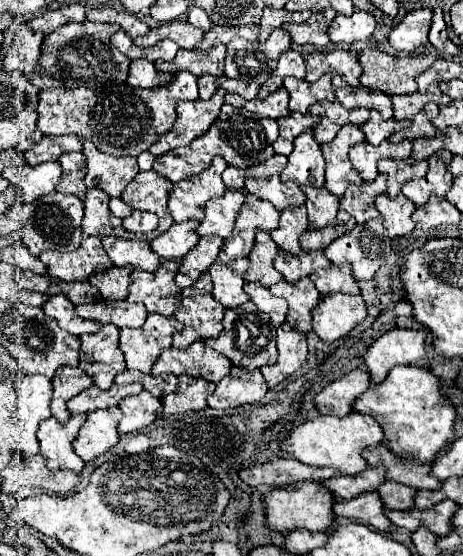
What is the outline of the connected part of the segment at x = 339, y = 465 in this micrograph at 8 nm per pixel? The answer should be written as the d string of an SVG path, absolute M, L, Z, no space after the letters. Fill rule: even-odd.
M352 412L350 416L338 418L338 416L318 416L314 420L308 420L300 426L296 426L290 436L280 444L284 452L290 452L308 466L328 466L336 468L342 474L360 474L366 470L366 460L362 460L362 450L366 446L376 446L384 440L382 426L366 414Z

